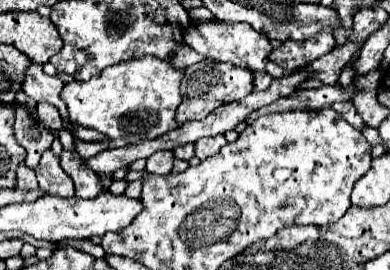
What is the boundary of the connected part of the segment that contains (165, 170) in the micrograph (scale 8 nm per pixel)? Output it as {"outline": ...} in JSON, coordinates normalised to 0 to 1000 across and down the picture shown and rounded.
{"outline":[[[405,559],[390,581],[379,581],[374,633],[400,648],[431,648],[441,633],[441,596],[446,596],[446,574],[436,559]]]}

